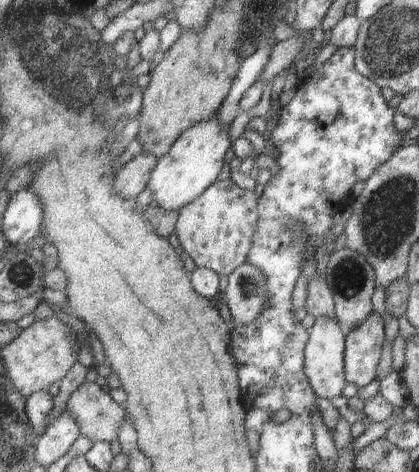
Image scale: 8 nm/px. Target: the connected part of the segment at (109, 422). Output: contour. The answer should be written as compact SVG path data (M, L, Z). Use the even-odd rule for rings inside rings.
M102 381L82 383L69 397L66 408L79 422L81 434L93 442L112 442L128 416L126 406L112 400Z

